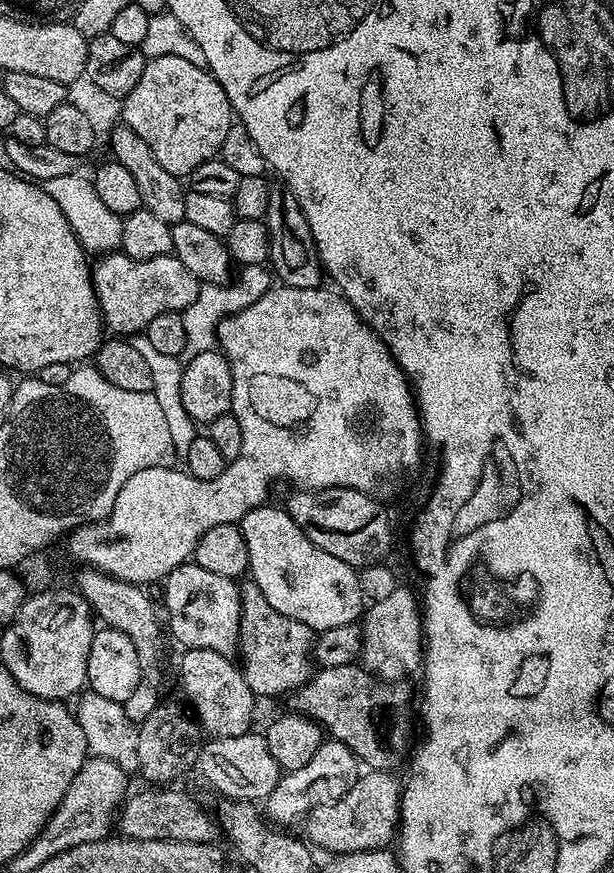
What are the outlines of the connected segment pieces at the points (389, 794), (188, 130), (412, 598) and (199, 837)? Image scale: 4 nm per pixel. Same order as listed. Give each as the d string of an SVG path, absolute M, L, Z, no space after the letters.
M368 770L333 804L320 804L303 821L302 836L309 845L325 848L328 854L375 852L389 847L398 832L402 784L388 770Z
M153 56L147 61L142 70L142 78L138 78L138 86L134 86L134 90L130 90L128 95L122 100L122 124L134 130L139 137L150 146L150 150L154 152L154 157L162 164L163 169L168 170L170 174L179 178L187 178L198 166L202 166L202 162L207 160L215 160L220 155L220 147L222 142L226 142L226 134L230 134L234 123L234 113L230 102L226 98L226 90L221 86L212 73L207 68L199 68L194 66L194 62L186 62L186 58L174 58L173 56Z
M398 586L394 590L394 594L389 594L389 596L381 600L371 601L362 616L362 637L363 667L381 681L400 682L408 678L408 675L410 675L415 668L417 671L417 669L421 667L424 658L424 649L426 647L424 626L422 623L422 608L418 603L417 593L415 596L410 589L404 588L404 586Z
M152 786L147 790L149 792L133 791L120 805L119 835L129 840L173 840L195 844L211 844L217 839L217 821L210 812L208 817L207 810L194 797L175 792L177 789L172 786Z

